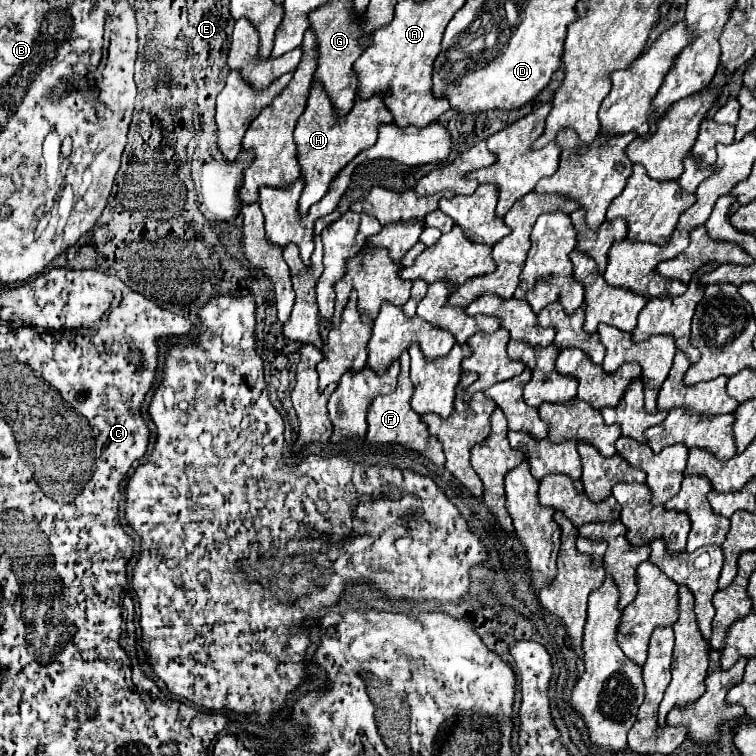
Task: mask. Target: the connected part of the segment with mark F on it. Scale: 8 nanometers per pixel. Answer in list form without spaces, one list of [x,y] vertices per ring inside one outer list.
[[[402,352],[400,356],[400,374],[398,374],[398,386],[392,394],[386,394],[386,396],[376,396],[370,404],[370,410],[368,410],[368,434],[366,438],[372,442],[372,444],[388,444],[388,442],[398,442],[410,450],[418,450],[420,454],[424,454],[426,458],[430,458],[434,464],[438,466],[444,466],[444,452],[442,452],[442,444],[430,436],[428,432],[428,426],[422,422],[422,418],[412,412],[412,406],[410,406],[410,398],[412,398],[412,392],[414,392],[414,384],[410,380],[410,356],[408,352]]]

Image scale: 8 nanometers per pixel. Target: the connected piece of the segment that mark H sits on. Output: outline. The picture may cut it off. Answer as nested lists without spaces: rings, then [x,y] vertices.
[[[318,80],[312,82],[308,106],[304,114],[300,116],[298,126],[294,130],[294,140],[298,146],[298,162],[302,166],[302,176],[306,178],[306,186],[302,190],[300,208],[298,208],[302,216],[306,216],[308,208],[316,204],[328,192],[330,182],[336,178],[336,174],[356,154],[360,154],[364,148],[376,142],[376,130],[382,122],[392,122],[392,114],[388,106],[384,104],[384,94],[358,98],[346,116],[338,116],[328,94],[324,92],[324,86]]]

